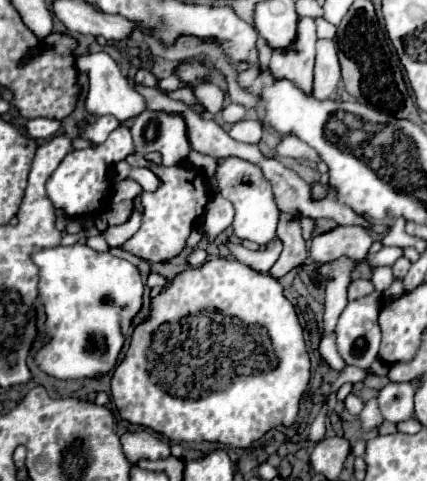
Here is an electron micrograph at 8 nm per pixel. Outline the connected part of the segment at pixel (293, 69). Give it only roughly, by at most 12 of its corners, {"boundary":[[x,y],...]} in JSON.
{"boundary":[[300,18],[288,52],[274,50],[270,72],[312,94],[314,18]]}

